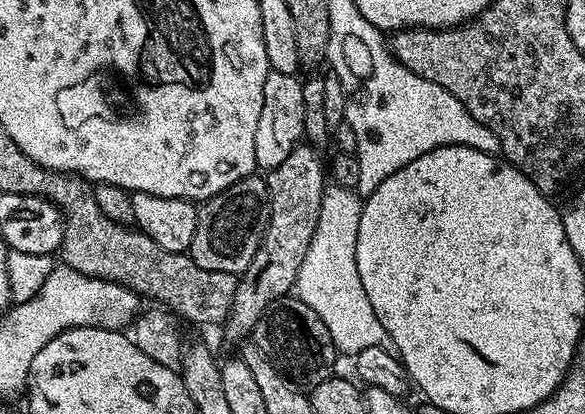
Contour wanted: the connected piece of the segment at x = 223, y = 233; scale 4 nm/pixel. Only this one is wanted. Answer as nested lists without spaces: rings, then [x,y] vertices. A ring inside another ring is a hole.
[[[259,175],[241,179],[225,191],[208,197],[198,206],[198,210],[197,232],[193,235],[190,257],[197,263],[197,267],[205,267],[205,271],[225,271],[242,275],[249,263],[253,263],[257,247],[261,247],[271,214],[266,180]]]

